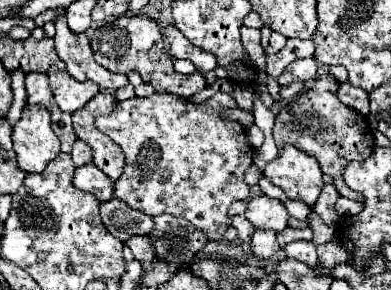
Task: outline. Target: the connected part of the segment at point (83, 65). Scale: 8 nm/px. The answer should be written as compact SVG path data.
M60 16L56 20L56 52L66 62L68 74L76 80L92 80L98 86L102 86L108 92L114 92L128 84L126 74L112 74L106 68L102 68L92 54L90 42L86 34L76 34L66 26L66 16Z

